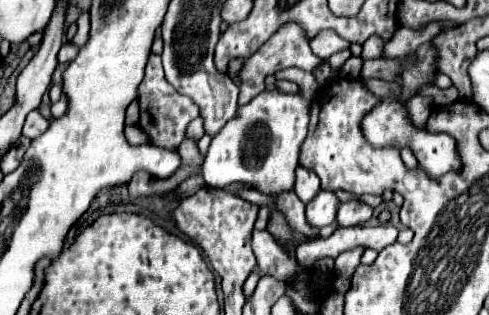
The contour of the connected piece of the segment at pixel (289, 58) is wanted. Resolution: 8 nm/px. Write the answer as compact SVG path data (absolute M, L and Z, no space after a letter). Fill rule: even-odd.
M286 23L286 25L280 27L278 35L272 35L254 55L244 59L244 67L238 73L238 79L240 79L238 103L246 105L250 99L254 99L258 93L262 93L264 91L264 79L268 75L274 75L276 71L286 69L286 67L298 67L298 69L304 69L308 73L314 73L314 67L318 67L318 63L324 63L324 61L320 61L310 51L310 45L308 45L308 41L304 37L304 31L300 27L296 27L294 23Z

